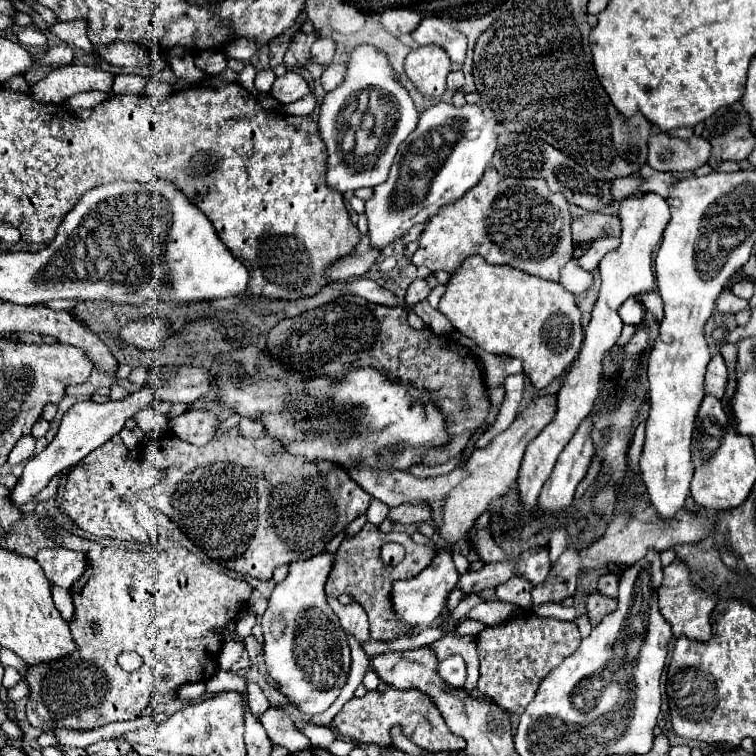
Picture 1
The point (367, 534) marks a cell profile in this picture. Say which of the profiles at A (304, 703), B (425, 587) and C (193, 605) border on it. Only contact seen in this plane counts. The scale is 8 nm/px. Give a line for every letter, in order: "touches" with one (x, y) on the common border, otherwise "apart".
A: touches (328, 576)
B: touches (405, 579)
C: apart

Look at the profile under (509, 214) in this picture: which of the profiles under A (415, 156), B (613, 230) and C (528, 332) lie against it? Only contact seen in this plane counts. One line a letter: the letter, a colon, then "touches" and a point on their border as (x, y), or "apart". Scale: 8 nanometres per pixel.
A: touches (461, 198)
B: touches (571, 232)
C: touches (504, 264)

